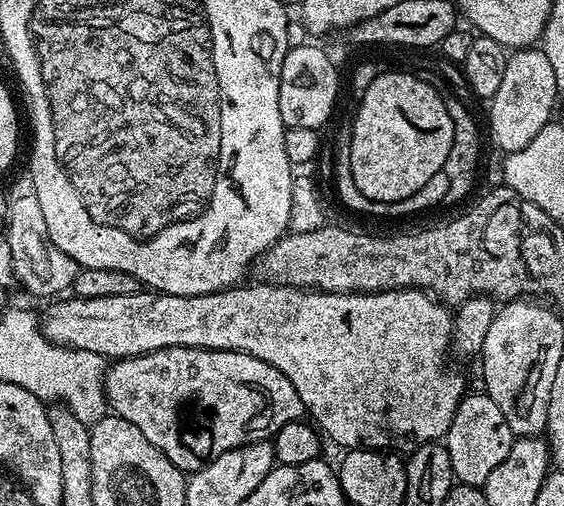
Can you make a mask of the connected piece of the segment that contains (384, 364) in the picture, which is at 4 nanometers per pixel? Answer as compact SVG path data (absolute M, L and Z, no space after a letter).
M254 281L251 287L235 285L224 291L213 291L207 295L164 295L149 289L140 289L136 293L128 293L128 297L92 297L80 299L69 297L63 303L51 302L50 308L40 319L44 337L61 347L72 349L88 349L88 353L100 353L107 360L131 359L137 355L147 355L169 347L203 347L209 351L239 351L252 357L260 357L260 361L268 361L288 381L292 381L292 389L300 393L300 401L306 407L309 418L316 424L319 432L327 440L339 443L342 449L393 449L398 453L409 453L422 447L425 443L437 443L445 440L448 429L452 425L452 417L456 417L456 409L460 405L468 387L458 371L453 371L446 364L446 354L451 354L450 334L454 328L454 316L447 304L434 298L433 294L406 287L403 291L372 291L369 293L328 293L312 291L305 287L281 287L275 283Z

